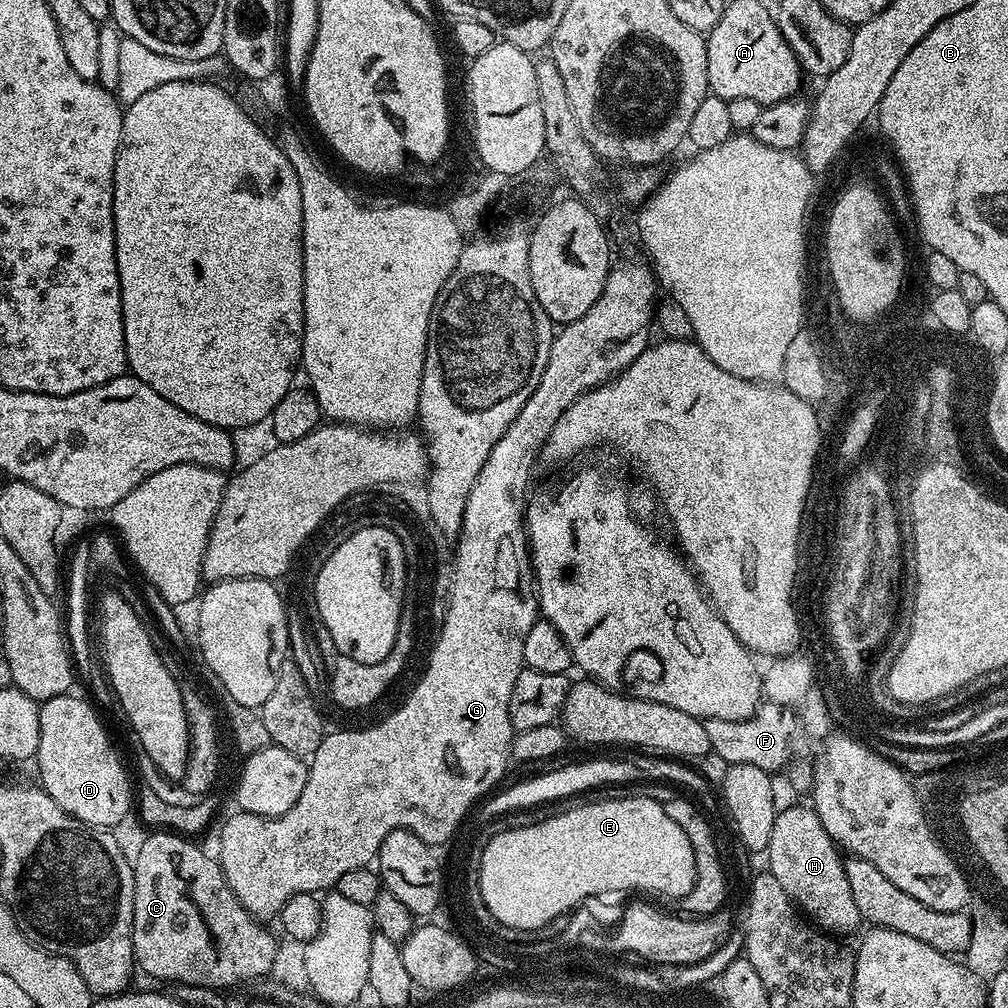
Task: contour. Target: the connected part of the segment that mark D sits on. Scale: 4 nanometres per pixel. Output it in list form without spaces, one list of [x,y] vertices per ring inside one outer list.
[[[72,695],[55,696],[40,704],[40,737],[34,757],[34,765],[40,771],[38,784],[75,820],[80,820],[91,828],[111,830],[124,815],[133,811],[134,784],[132,788],[127,774],[124,773],[123,762],[116,757],[116,752],[108,741],[108,732],[104,729],[99,714],[82,697]]]

